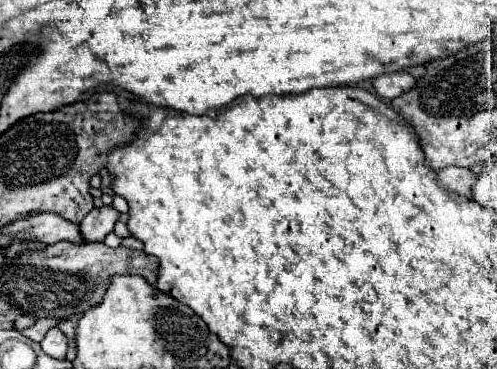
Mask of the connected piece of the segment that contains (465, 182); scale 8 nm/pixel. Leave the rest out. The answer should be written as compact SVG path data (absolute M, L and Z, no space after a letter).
M447 167L439 171L439 183L441 187L447 187L467 199L473 199L473 185L477 181L477 173L473 173L471 169L463 169L463 167Z

